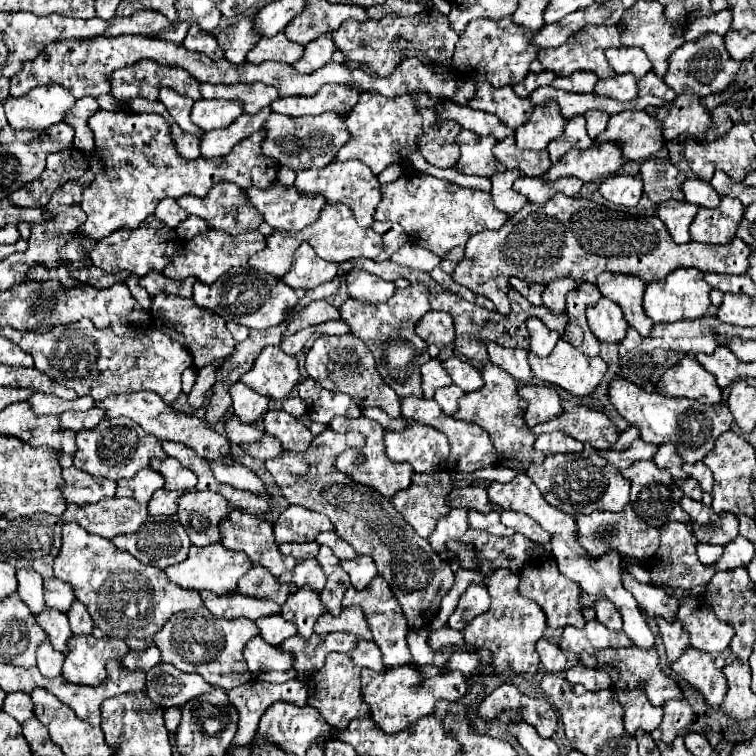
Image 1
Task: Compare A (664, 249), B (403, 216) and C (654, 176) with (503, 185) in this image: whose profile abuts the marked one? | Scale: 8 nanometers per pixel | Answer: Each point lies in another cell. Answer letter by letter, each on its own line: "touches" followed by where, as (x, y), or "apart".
A: touches (519, 209)
B: touches (497, 207)
C: apart

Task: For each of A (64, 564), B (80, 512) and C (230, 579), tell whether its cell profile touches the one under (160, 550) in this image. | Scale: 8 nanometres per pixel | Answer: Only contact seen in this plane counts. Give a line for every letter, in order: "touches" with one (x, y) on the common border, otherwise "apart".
A: touches (136, 557)
B: touches (133, 531)
C: touches (181, 561)

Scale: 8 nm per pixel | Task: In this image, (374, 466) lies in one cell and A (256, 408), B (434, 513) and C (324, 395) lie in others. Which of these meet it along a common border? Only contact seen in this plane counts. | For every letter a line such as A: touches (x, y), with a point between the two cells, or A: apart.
A: apart
B: touches (404, 489)
C: touches (345, 416)

